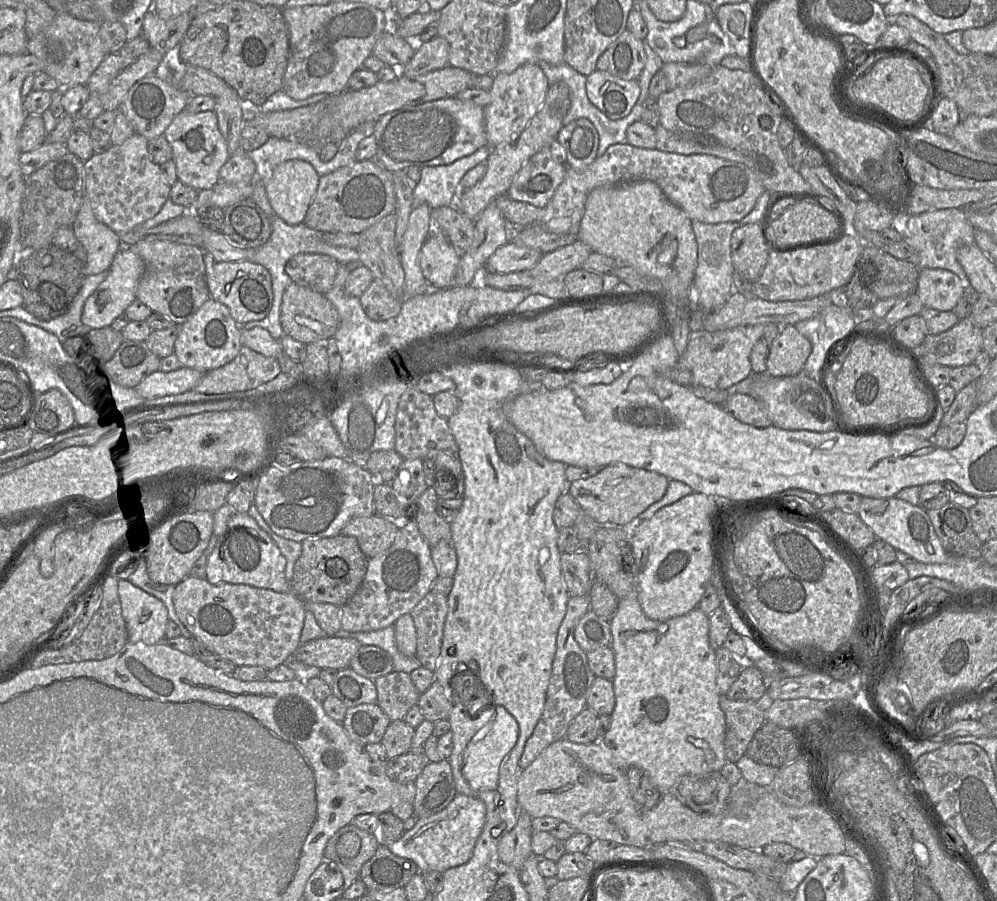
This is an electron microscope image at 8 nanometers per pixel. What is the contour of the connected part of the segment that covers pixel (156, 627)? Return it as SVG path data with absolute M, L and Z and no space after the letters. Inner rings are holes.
M128 579L118 581L118 593L129 643L161 644L169 621L164 603Z

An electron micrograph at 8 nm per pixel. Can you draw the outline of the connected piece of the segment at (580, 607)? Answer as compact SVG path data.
M589 594L569 598L565 617L557 633L556 651L546 690L543 712L525 744L519 761L521 769L528 767L549 745L566 739L571 721L587 706L589 690L596 676L589 667L586 652L575 639L574 631L580 619L589 610L591 610Z

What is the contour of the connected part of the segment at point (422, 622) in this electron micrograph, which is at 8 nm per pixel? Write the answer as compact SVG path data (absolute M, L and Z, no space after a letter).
M431 590L410 613L417 633L416 657L431 671L438 665L447 612L447 597Z

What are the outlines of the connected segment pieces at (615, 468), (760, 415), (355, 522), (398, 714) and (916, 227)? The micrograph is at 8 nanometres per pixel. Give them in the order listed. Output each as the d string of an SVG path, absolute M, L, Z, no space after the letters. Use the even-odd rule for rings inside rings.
M612 464L603 467L592 477L569 483L567 491L577 501L581 511L599 523L611 522L619 526L625 526L664 496L669 481L668 477L656 472L634 468L625 464Z
M729 394L724 408L738 421L756 428L772 425L764 407L749 394Z
M374 514L350 520L340 534L354 537L363 554L372 559L391 547L398 532L397 521Z
M392 671L374 680L377 704L390 721L404 720L408 711L418 705L420 693L408 673Z
M947 208L923 212L918 215L899 214L894 217L891 227L902 234L903 240L919 254L919 270L926 268L945 269L955 273L965 284L967 275L958 262L956 253L964 245L975 244L974 226L962 208Z

